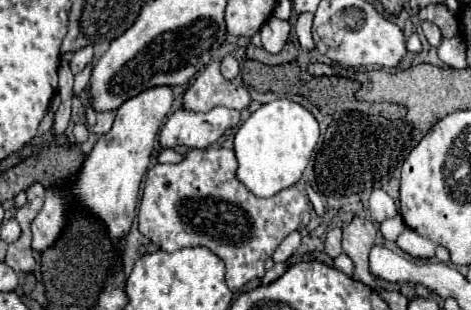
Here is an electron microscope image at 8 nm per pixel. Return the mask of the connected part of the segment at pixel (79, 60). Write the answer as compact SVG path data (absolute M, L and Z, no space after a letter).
M91 46L81 48L81 50L75 52L75 56L73 56L69 68L73 70L73 74L77 74L77 72L81 72L81 70L91 62L91 60L93 60L93 48L91 48Z

